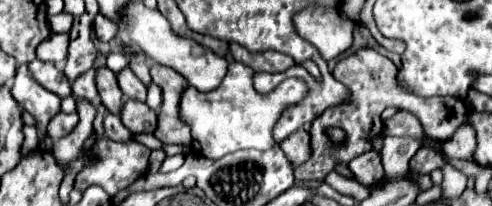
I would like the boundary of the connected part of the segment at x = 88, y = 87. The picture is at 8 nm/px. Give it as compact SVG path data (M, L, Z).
M92 67L90 71L82 73L74 83L72 83L72 95L74 97L86 97L86 99L96 99L98 101L98 91L96 91L96 69Z

